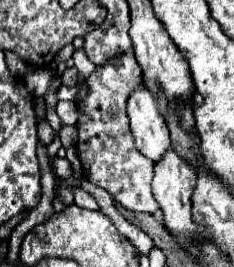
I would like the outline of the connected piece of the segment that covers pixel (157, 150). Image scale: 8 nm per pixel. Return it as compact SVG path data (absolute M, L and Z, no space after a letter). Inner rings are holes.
M146 84L132 92L128 100L130 128L136 140L136 148L150 158L154 164L164 158L166 148L170 148L170 134L164 122L166 98L154 96Z

